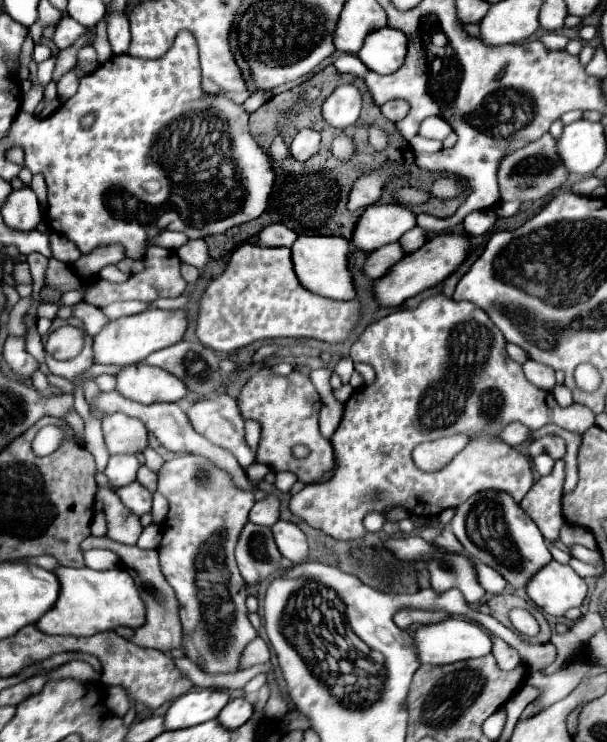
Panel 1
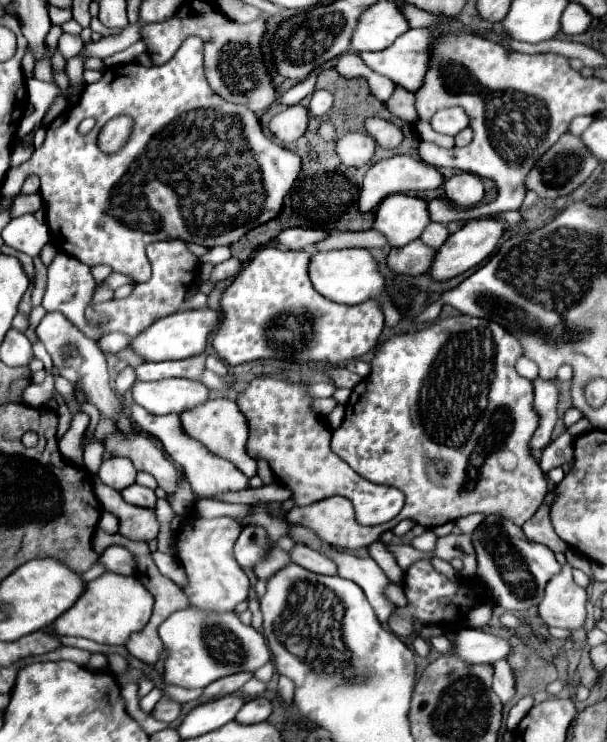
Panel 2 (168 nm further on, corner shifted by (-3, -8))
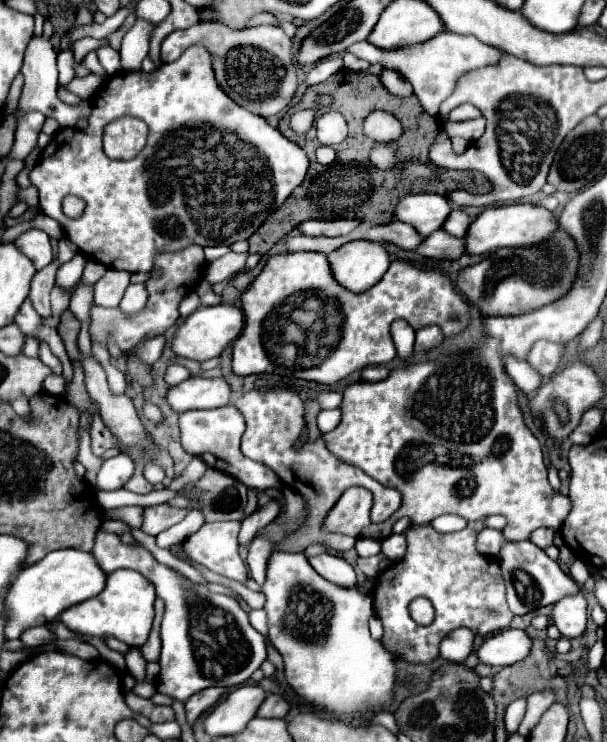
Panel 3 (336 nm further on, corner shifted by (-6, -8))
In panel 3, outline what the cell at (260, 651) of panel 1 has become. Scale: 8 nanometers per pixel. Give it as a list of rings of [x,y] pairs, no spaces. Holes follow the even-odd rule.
[[[210,687],[210,689],[204,689],[196,695],[192,695],[184,705],[186,705],[186,721],[188,725],[194,725],[198,721],[198,717],[202,713],[206,713],[222,695],[226,695],[228,689],[224,687]]]

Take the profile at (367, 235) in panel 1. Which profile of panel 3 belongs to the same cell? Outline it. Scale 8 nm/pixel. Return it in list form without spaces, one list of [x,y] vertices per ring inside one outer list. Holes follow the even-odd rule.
[[[436,193],[406,195],[396,207],[396,219],[410,223],[422,237],[440,229],[448,219],[452,205],[446,197]]]

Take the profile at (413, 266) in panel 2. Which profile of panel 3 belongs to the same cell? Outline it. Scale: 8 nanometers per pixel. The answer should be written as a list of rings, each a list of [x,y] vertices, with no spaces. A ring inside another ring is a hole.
[[[440,229],[426,237],[416,251],[434,259],[458,259],[464,253],[464,237],[452,237]]]

